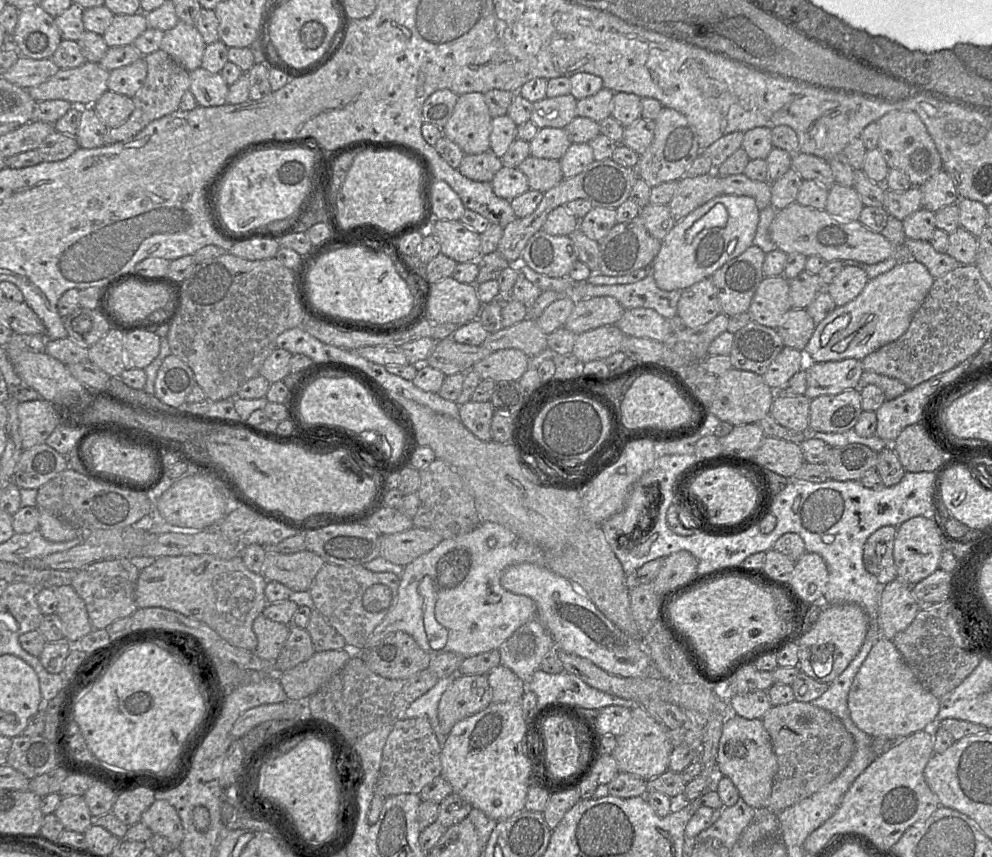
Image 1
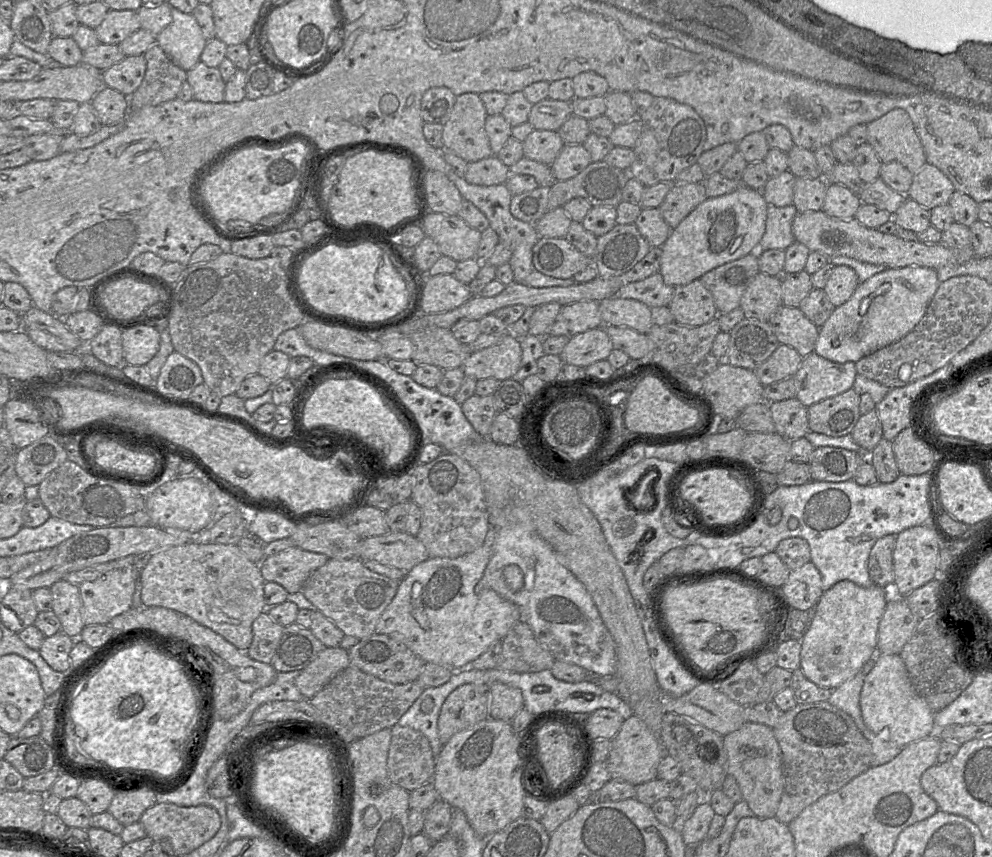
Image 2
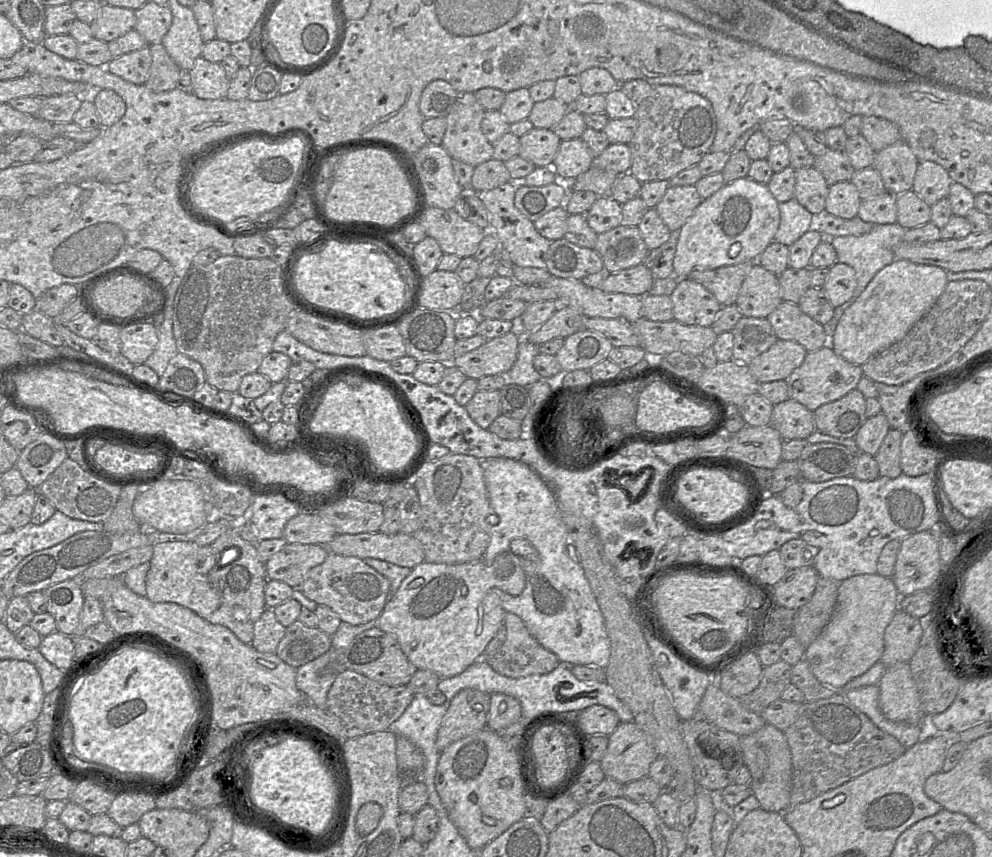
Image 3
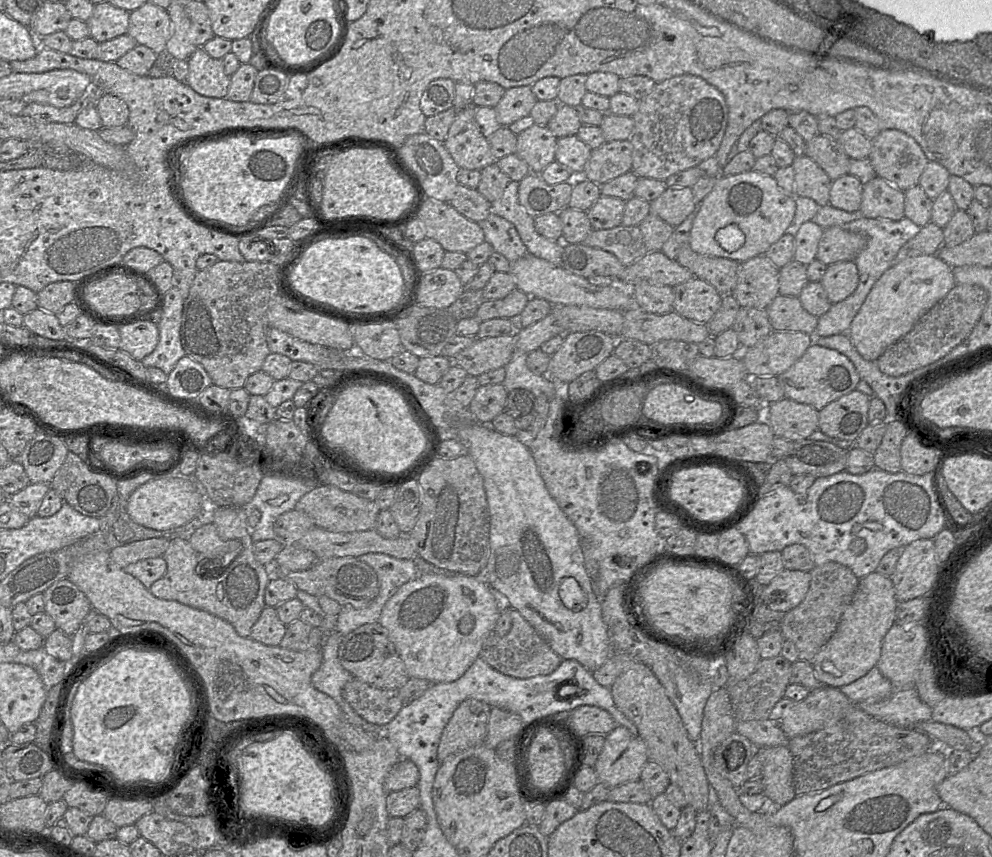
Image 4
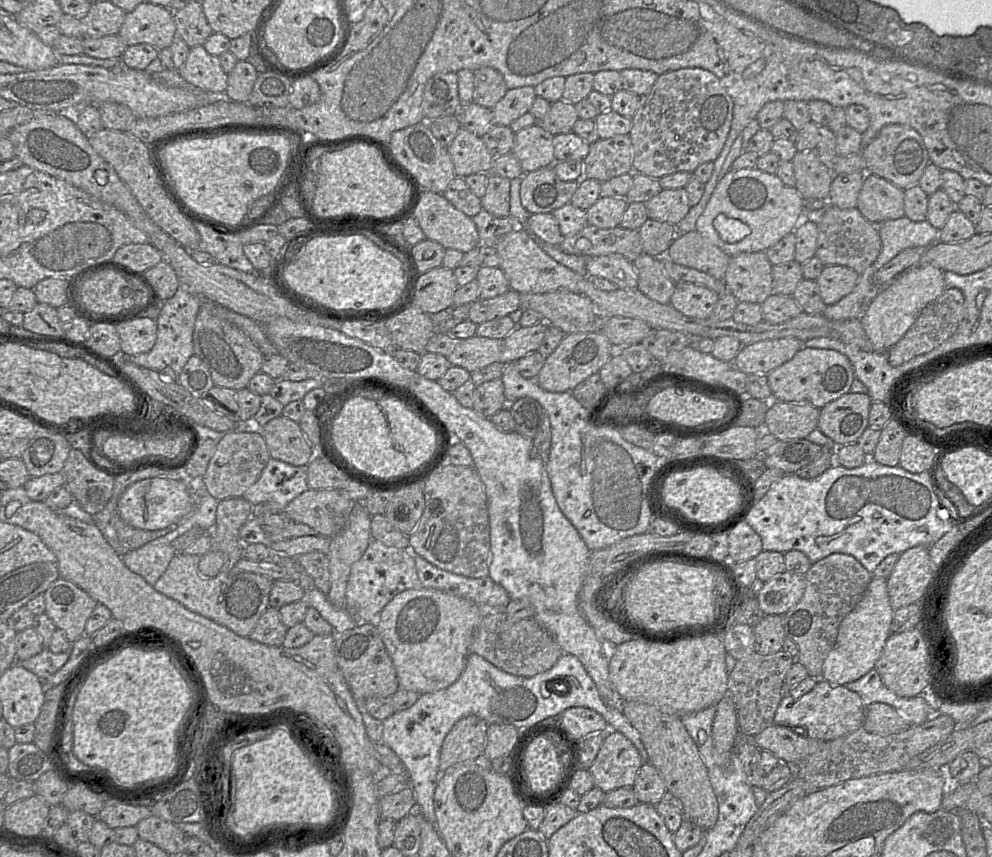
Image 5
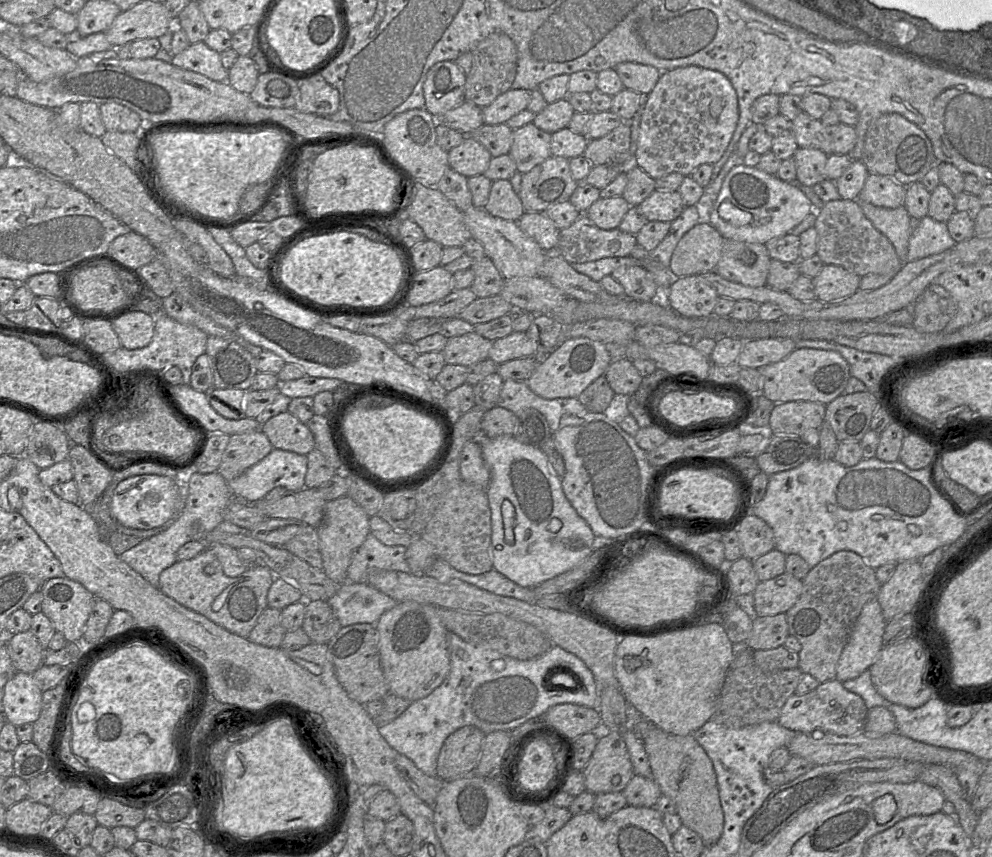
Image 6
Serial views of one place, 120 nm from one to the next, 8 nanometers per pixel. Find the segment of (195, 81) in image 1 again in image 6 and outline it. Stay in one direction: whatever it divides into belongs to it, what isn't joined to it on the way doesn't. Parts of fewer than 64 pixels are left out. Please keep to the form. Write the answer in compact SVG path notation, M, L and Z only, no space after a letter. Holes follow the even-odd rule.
M205 42L190 44L184 51L174 55L171 63L214 81L227 81L228 70L221 62L220 53L208 47Z

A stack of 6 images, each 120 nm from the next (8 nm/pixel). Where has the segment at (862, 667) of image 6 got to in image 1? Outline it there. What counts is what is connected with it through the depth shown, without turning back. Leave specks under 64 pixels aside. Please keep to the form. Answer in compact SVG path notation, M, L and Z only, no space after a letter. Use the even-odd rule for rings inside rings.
M855 604L827 606L813 627L796 642L799 646L801 672L819 683L830 684L852 662L860 651L868 631L868 618Z

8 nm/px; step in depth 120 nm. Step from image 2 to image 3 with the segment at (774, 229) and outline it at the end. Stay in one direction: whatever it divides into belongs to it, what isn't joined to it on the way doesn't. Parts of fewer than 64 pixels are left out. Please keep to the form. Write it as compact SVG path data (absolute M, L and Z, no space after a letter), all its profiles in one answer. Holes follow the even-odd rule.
M794 198L779 203L779 212L780 224L774 242L790 246L813 227L813 214Z

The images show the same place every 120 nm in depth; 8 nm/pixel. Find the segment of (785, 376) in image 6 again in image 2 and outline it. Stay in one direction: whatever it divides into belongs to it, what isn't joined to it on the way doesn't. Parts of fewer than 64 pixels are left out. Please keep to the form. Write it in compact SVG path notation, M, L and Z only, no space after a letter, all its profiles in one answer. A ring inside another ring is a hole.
M812 352L802 359L793 376L795 397L809 407L852 388L856 375L854 362L836 363Z

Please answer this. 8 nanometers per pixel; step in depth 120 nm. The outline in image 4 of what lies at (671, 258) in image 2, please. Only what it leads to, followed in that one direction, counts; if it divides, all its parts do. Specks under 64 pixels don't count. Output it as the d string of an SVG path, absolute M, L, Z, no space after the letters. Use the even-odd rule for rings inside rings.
M754 170L732 176L720 175L712 191L700 203L699 211L693 220L688 244L698 254L742 263L757 256L764 256L770 246L787 233L795 210L795 195L785 193L774 177Z

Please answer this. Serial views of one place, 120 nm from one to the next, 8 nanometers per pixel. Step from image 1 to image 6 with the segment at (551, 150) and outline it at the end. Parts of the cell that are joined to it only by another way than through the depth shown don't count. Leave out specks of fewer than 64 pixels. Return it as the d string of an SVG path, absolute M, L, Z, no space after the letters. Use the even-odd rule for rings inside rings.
M532 122L512 130L509 155L516 164L516 170L525 174L552 155L551 134Z

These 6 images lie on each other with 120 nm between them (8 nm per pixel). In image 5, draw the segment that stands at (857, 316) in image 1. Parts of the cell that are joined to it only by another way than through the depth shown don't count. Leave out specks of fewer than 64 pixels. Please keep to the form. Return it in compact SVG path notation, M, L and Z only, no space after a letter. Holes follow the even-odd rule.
M916 265L877 290L860 317L873 351L887 353L907 333L921 311L945 291L943 272L931 265Z

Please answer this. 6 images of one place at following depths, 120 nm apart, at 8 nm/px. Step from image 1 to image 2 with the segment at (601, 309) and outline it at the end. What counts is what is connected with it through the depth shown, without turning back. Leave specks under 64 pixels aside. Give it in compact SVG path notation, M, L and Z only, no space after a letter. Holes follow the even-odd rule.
M580 301L561 307L547 335L569 338L603 326L598 301Z

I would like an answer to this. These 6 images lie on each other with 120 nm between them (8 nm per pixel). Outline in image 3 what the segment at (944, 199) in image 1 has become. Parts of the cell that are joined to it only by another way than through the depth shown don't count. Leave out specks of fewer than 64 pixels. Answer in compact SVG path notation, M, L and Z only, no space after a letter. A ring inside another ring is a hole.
M921 161L912 190L929 206L933 206L948 198L952 183L952 179L942 166L932 161Z

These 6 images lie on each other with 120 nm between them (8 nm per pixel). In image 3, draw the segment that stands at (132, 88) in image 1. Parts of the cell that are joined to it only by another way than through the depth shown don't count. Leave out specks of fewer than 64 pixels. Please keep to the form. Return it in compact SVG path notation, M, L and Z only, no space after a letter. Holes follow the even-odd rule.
M148 45L112 58L106 68L112 74L133 84L144 84L151 66L151 54Z

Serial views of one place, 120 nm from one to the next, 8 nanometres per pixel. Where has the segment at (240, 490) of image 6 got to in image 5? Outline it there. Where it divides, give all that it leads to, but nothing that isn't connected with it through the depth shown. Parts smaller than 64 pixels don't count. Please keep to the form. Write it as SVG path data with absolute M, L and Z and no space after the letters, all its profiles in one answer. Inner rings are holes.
M271 458L243 498L252 506L262 502L272 504L269 514L276 514L282 513L293 499L308 489L307 465L293 466Z

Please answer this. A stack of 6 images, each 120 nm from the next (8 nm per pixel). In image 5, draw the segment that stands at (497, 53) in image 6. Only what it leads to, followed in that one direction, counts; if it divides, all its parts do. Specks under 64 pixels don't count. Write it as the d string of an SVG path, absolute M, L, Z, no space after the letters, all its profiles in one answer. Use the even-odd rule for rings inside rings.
M481 67L473 72L473 102L481 107L492 109L508 90L502 74L490 67Z

